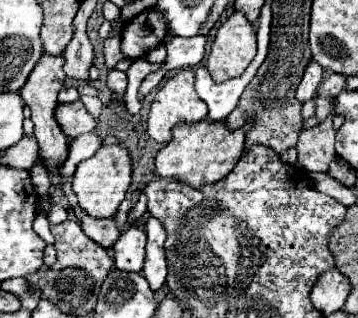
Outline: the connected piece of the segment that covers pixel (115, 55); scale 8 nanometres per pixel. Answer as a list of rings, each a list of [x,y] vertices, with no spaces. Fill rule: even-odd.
[[[114,21],[111,23],[111,25],[111,36],[108,37],[103,43],[105,64],[108,69],[114,69],[117,63],[125,58],[121,53],[119,36],[119,33],[123,29],[124,24],[120,21]]]

